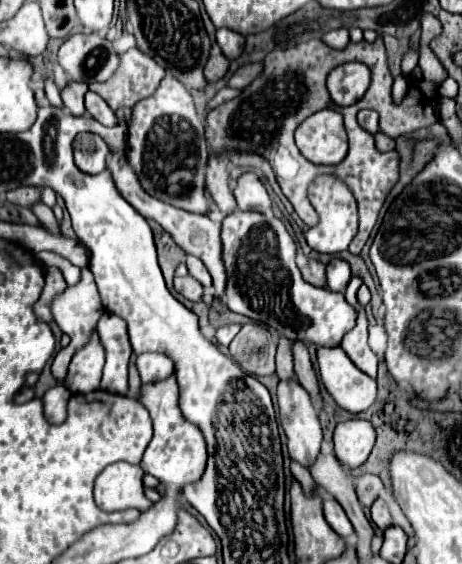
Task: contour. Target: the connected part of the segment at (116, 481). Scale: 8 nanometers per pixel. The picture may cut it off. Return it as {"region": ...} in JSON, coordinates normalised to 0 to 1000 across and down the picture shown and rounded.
{"region":[[[281,821],[234,824],[203,856],[203,885],[221,906],[264,906],[294,899],[303,906],[325,902],[333,892],[316,885],[307,863],[312,835]]]}

